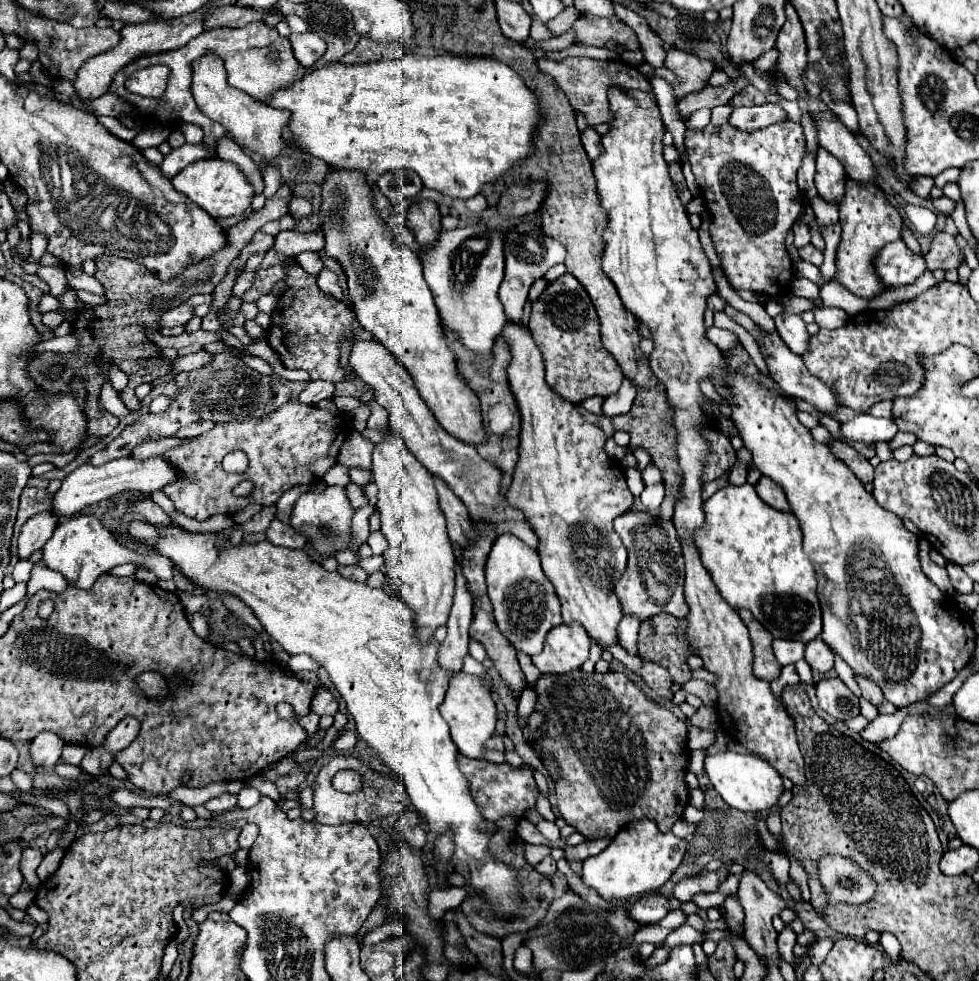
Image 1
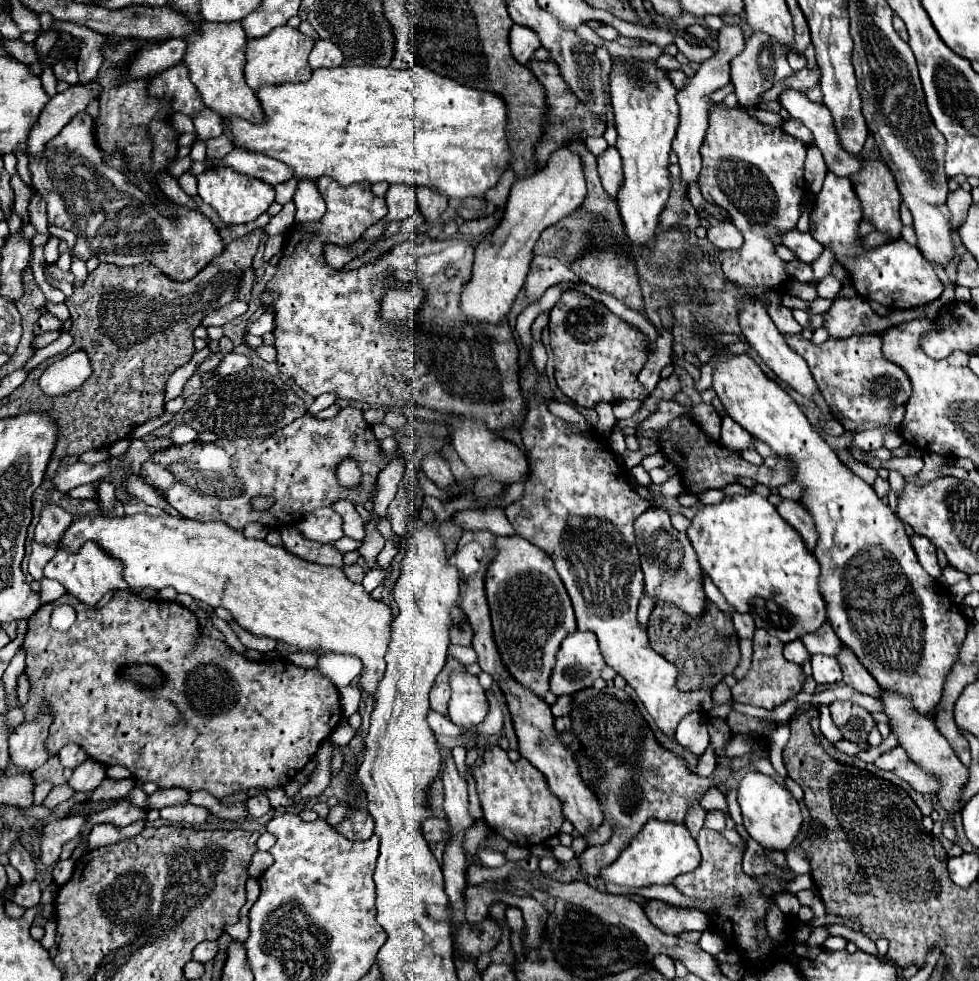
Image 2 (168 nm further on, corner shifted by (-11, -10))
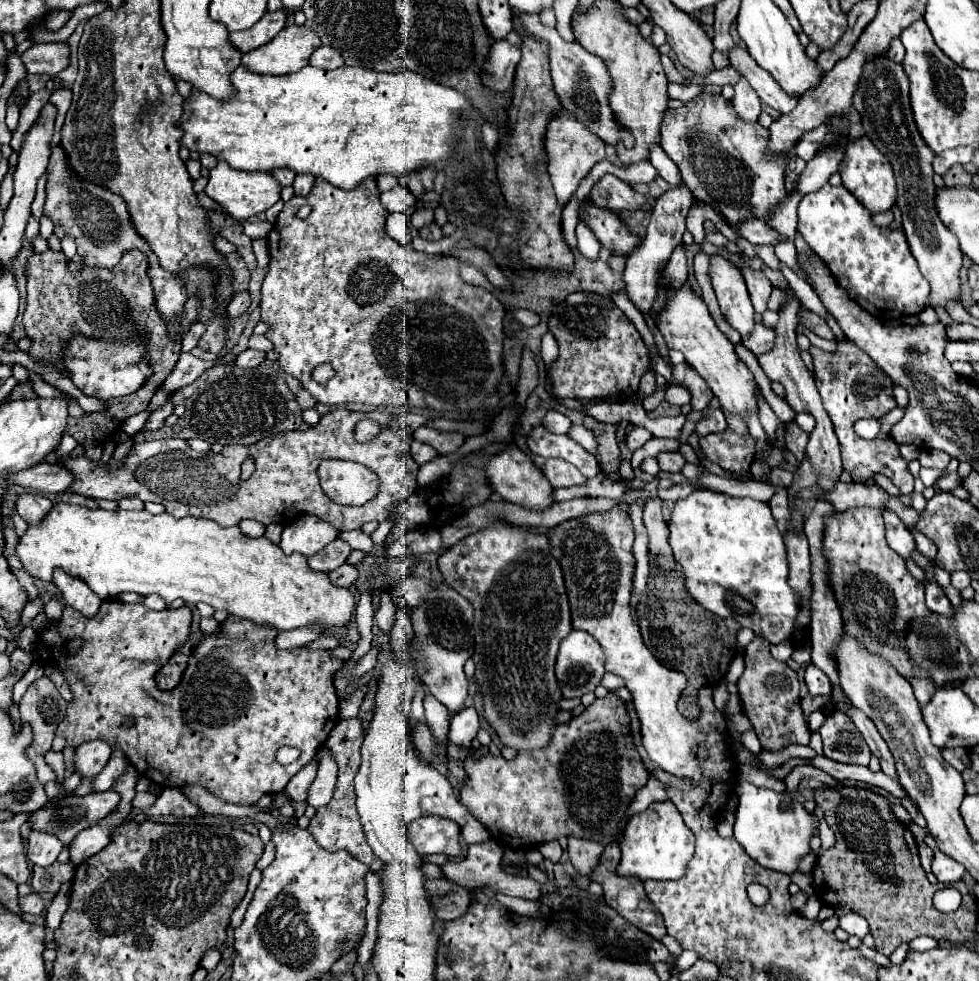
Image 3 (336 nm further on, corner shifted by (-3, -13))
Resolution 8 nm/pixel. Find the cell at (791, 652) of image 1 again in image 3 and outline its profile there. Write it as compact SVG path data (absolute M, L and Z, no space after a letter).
M783 641L783 643L779 643L779 645L771 645L771 653L773 653L773 657L779 659L779 661L791 659L793 651L795 651L795 647L793 647L791 641Z

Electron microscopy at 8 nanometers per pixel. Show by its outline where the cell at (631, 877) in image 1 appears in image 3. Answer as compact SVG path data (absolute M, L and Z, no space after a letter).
M671 801L653 803L651 809L655 815L633 815L625 827L623 839L621 839L621 863L617 867L617 875L621 877L639 877L641 881L647 879L681 879L685 875L687 863L693 859L695 849L695 837L685 827L681 813Z

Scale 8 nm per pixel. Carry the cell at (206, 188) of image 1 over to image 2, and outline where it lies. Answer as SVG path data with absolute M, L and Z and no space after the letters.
M213 166L197 176L199 196L203 202L213 206L223 222L227 224L247 224L257 220L259 214L267 212L267 208L275 202L275 188L259 178L251 178L231 170L229 166Z

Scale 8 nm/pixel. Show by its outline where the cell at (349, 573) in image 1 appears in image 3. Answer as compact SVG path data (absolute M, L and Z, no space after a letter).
M343 563L339 569L329 573L329 579L337 585L337 587L351 587L357 579L357 569L349 563Z

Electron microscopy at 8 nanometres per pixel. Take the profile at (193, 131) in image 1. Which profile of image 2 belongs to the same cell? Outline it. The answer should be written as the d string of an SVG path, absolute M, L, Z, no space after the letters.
M205 108L203 112L199 112L199 116L195 116L193 124L197 130L197 138L199 140L209 140L209 138L217 138L223 134L223 126L221 126L223 118L219 118L217 112L213 112L211 108Z

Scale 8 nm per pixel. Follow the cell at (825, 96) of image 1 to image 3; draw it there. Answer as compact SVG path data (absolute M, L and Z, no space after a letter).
M741 75L741 79L735 83L735 95L731 99L737 115L747 121L747 123L757 123L759 111L761 111L761 101L753 87L747 83L747 79Z

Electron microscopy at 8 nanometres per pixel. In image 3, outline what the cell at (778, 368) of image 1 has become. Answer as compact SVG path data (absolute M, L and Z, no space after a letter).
M713 255L711 257L711 283L717 293L717 301L727 323L735 331L739 331L741 337L749 337L755 327L755 309L749 299L741 271L731 261L719 255Z

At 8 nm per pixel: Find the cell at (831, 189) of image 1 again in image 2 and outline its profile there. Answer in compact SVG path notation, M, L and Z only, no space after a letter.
M827 172L823 188L815 198L809 232L819 244L829 248L835 254L837 262L849 272L851 284L857 294L863 300L875 300L889 310L909 310L937 300L945 286L937 278L933 266L921 256L917 246L911 246L903 238L899 238L889 240L879 248L865 248L859 238L861 218L863 212L859 212L859 198L855 196L851 180Z

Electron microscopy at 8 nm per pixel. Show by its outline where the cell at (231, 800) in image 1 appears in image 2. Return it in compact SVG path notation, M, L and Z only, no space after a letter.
M259 794L259 796L255 796L255 798L249 798L249 800L247 800L247 810L249 810L249 816L255 816L255 818L265 816L265 814L271 810L269 798L267 798L265 794Z

